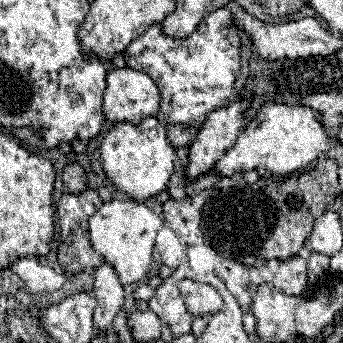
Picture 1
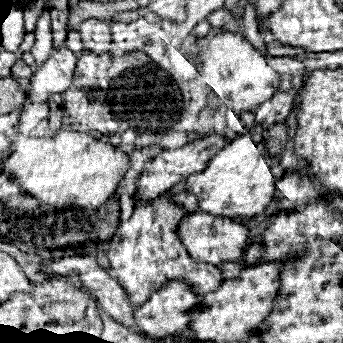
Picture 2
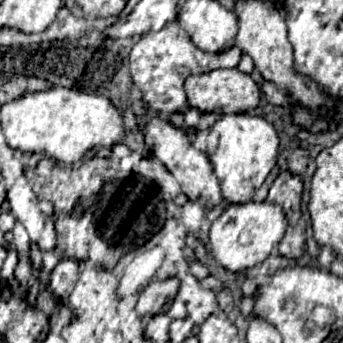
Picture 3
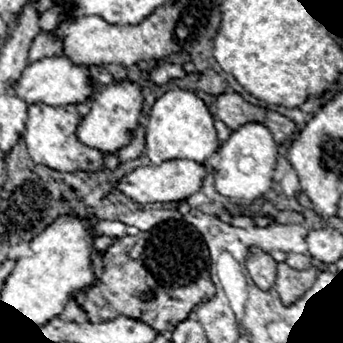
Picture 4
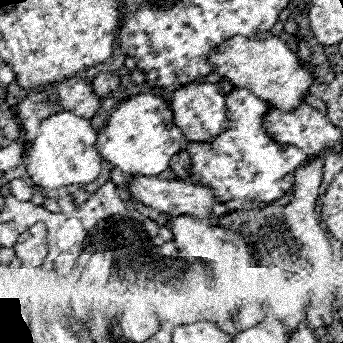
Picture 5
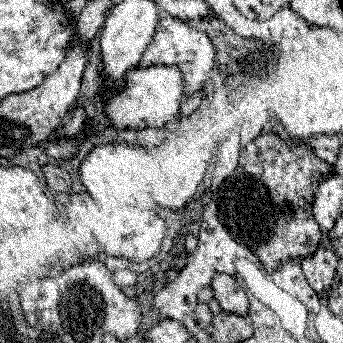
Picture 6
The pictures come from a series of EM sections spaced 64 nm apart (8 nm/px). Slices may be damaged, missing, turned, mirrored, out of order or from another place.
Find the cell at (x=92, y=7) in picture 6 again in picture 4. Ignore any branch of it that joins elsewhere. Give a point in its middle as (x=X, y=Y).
(x=44, y=45)

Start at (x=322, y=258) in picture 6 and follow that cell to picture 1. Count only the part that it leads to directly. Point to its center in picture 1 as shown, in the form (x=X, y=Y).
(x=292, y=277)

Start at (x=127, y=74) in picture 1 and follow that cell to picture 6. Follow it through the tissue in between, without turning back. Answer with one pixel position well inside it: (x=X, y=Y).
(x=149, y=98)

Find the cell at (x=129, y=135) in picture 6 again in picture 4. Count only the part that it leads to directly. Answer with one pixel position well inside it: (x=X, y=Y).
(x=136, y=146)

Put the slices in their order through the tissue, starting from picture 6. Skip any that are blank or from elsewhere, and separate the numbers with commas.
6, 4, 3, 2, 5, 1

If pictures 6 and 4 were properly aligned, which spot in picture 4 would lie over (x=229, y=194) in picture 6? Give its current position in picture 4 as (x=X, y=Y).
(x=174, y=235)

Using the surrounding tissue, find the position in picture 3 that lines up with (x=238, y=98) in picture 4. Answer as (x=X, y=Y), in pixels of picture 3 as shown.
(x=296, y=187)

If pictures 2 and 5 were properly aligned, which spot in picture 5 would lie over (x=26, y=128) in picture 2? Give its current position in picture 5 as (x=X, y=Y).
(x=275, y=341)

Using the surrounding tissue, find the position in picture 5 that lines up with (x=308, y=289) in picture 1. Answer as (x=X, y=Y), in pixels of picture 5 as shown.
(x=137, y=339)

